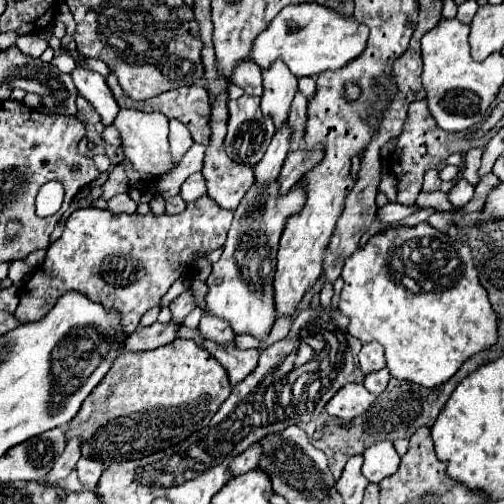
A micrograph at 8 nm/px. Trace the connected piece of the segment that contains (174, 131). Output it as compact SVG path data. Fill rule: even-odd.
M170 120L170 136L168 136L168 140L170 140L170 152L172 152L174 166L178 166L180 158L190 150L194 140L188 134L188 128L180 120Z

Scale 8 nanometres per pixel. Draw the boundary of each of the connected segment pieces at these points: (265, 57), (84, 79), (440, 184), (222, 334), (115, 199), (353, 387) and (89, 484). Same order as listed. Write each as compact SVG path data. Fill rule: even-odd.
M318 2L308 4L290 4L280 10L280 14L270 22L270 26L256 36L250 48L250 60L256 62L262 70L272 66L276 60L282 60L294 76L312 76L322 70L336 70L346 66L352 58L360 56L368 40L368 26L344 18L338 12L320 6ZM296 24L296 32L290 32L290 26Z
M84 56L76 58L76 68L70 74L74 80L74 86L76 86L78 94L96 108L96 112L102 118L102 124L112 124L120 106L116 104L116 100L106 84L106 78L90 68L84 68L84 60L86 60Z
M431 169L424 175L424 181L422 185L423 192L442 191L448 193L452 187L461 180L460 174L453 180L442 181L439 179L439 171L437 169Z
M206 314L206 316L200 320L198 330L202 332L202 336L204 336L206 340L212 340L212 342L216 342L216 344L232 344L232 342L234 342L232 328L230 328L228 322L224 322L222 318L216 318L216 316Z
M116 194L108 200L108 210L114 214L132 214L136 212L136 202L128 194Z
M352 382L352 384L340 388L332 396L332 400L324 406L324 410L338 418L356 418L356 416L364 414L364 410L370 408L374 398L376 398L374 394L368 394L368 390L364 390L364 384Z
M82 458L82 460L76 464L76 470L78 470L78 478L80 478L84 490L96 492L98 478L100 478L104 466L102 466L100 462L92 462L92 460L88 460L88 458Z

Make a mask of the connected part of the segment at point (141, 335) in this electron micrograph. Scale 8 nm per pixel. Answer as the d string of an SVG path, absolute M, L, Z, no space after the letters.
M154 322L152 326L140 328L134 334L130 334L128 342L124 342L124 350L130 350L130 352L154 350L164 344L170 344L176 338L178 328L180 328L180 324L176 324L176 322L168 322L168 324Z

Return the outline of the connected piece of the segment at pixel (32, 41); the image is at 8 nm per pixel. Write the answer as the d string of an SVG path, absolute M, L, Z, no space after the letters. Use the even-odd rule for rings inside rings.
M26 34L26 36L18 36L16 46L18 46L24 54L36 58L36 56L40 56L40 54L48 48L48 42L42 40L42 38L36 36L36 34Z

